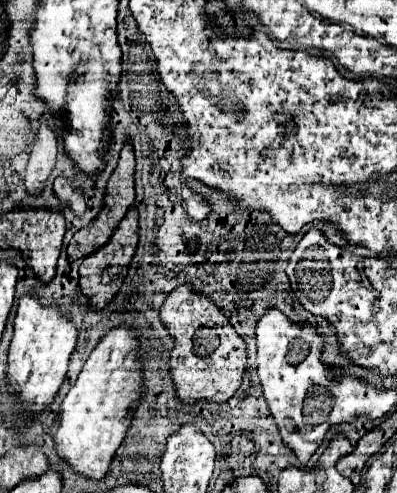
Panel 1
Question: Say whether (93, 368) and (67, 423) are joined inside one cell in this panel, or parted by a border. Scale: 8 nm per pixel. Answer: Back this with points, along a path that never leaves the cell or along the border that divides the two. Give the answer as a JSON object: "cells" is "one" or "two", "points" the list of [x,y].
{"cells":"one","points":[[73,417]]}

